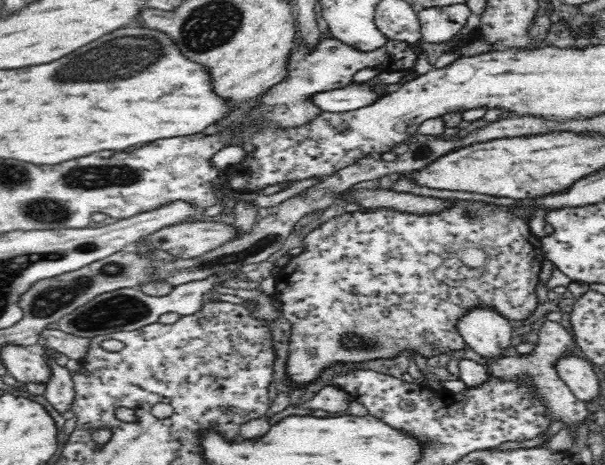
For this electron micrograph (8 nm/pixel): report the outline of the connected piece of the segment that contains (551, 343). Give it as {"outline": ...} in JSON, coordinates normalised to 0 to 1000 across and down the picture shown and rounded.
{"outline":[[[901,690],[889,710],[891,733],[886,746],[873,766],[856,766],[851,761],[841,761],[826,772],[817,774],[805,791],[810,809],[823,809],[823,813],[833,813],[833,817],[871,817],[879,813],[889,830],[889,852],[902,865],[902,873],[909,877],[912,886],[912,899],[916,905],[929,905],[929,910],[944,918],[944,933],[955,923],[949,914],[949,905],[962,905],[972,897],[972,875],[969,867],[955,862],[955,856],[945,845],[942,830],[926,813],[926,800],[922,800],[922,781],[929,772],[936,772],[937,761],[952,763],[959,768],[959,755],[955,755],[955,740],[950,733],[949,718],[942,716],[939,708],[932,708],[932,701],[922,692]]]}

